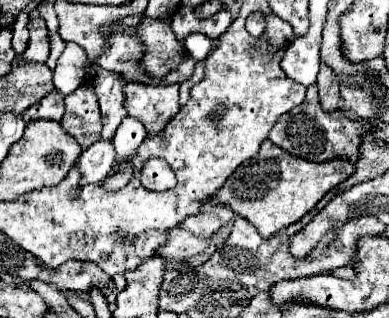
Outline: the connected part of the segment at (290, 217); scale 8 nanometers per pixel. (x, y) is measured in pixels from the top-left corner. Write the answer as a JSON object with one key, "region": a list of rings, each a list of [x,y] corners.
{"region":[[[264,140],[260,152],[250,162],[242,164],[238,172],[234,170],[234,174],[216,192],[216,198],[218,202],[230,206],[238,216],[246,218],[252,226],[256,226],[262,238],[270,238],[274,232],[298,222],[304,214],[308,214],[328,190],[344,182],[352,172],[354,164],[346,158],[332,158],[328,162],[316,164],[292,156],[270,140]]]}

